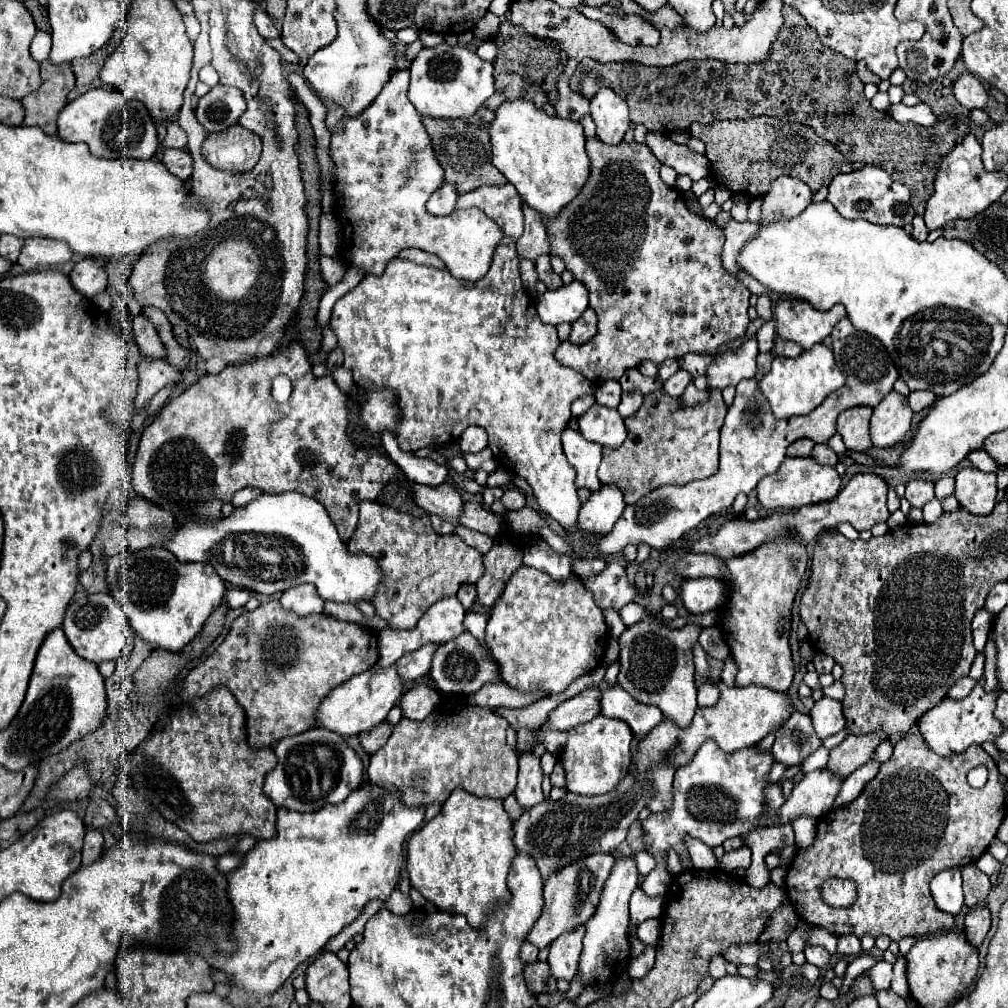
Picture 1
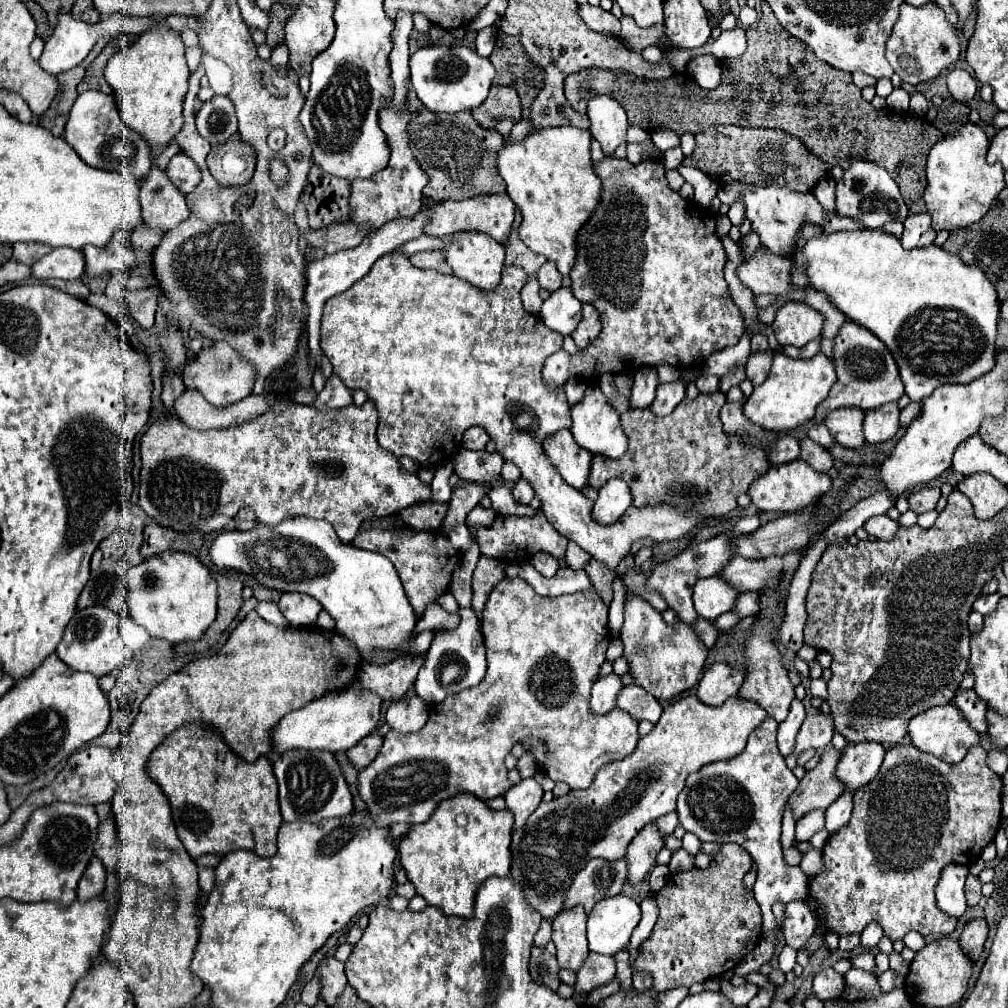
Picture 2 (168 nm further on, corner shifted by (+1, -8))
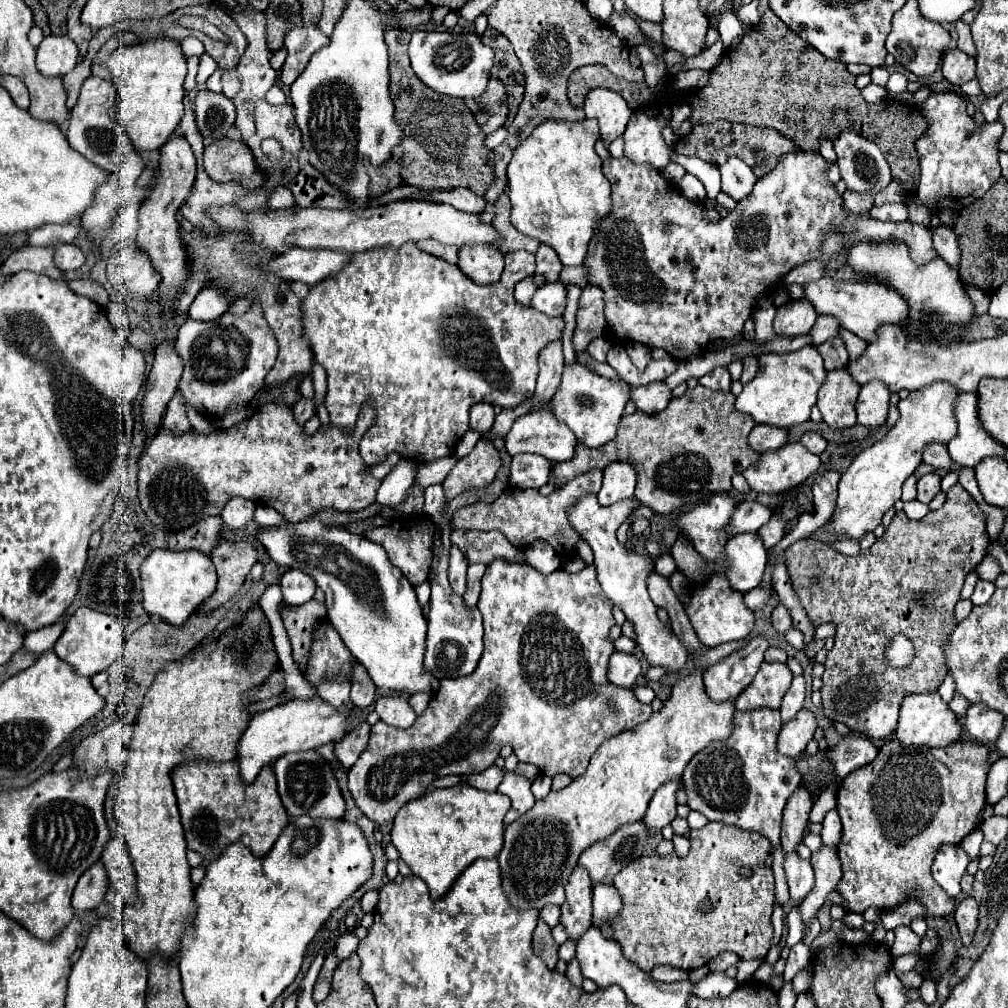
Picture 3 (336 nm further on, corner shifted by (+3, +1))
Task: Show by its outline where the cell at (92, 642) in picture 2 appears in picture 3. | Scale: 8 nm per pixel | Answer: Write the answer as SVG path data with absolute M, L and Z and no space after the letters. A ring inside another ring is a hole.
M79 608L73 616L69 616L67 626L59 640L53 646L53 652L67 662L71 668L75 668L81 676L93 676L97 672L107 670L121 654L123 654L123 622L117 620L111 614L103 614L91 608Z

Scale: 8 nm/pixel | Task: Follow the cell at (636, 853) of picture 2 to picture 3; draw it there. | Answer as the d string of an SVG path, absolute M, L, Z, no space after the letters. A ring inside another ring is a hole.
M681 780L677 782L665 782L665 786L661 786L661 790L657 790L657 794L653 794L653 800L647 808L647 814L643 818L643 822L651 828L651 830L661 830L663 826L671 824L671 820L677 816L675 806L675 792L681 788Z

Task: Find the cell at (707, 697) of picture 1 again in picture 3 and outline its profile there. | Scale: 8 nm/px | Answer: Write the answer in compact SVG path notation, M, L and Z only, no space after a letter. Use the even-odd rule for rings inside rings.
M757 636L739 652L709 666L705 672L705 690L709 698L717 702L735 702L735 698L753 682L755 674L759 672L767 648L767 638Z

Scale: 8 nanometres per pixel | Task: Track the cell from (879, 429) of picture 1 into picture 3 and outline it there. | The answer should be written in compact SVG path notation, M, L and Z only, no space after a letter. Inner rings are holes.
M877 380L867 382L865 386L861 386L855 410L857 410L857 424L881 426L887 420L889 388Z

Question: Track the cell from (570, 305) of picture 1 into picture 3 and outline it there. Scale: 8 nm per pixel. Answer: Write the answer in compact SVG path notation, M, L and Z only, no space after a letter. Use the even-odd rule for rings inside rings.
M561 282L543 284L541 288L535 290L531 298L531 308L547 316L561 316L565 310L565 298L567 298L567 290Z

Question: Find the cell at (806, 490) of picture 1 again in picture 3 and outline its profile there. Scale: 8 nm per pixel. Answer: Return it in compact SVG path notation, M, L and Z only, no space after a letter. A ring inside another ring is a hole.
M801 442L785 444L773 452L761 454L759 462L749 466L743 476L751 490L779 494L795 488L821 466L819 456L811 454Z

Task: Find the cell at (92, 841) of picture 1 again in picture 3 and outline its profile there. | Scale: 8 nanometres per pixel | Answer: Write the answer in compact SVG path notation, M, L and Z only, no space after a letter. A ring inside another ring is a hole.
M101 862L93 864L79 878L79 882L73 890L73 908L75 910L95 910L101 904L107 888L109 888L109 886L105 886L105 882L107 882L107 874L105 874L103 864Z

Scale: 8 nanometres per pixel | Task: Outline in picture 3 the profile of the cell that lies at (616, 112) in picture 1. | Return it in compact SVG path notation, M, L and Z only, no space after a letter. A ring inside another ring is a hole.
M595 88L587 94L583 110L587 118L595 118L601 128L601 138L605 142L613 142L619 138L633 114L627 102L613 90Z

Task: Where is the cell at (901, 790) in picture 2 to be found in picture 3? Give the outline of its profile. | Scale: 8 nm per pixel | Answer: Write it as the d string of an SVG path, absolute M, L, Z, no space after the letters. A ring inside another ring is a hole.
M889 740L883 744L883 748L879 750L877 758L873 762L869 762L869 766L861 766L855 770L855 774L849 774L849 778L843 780L839 792L837 792L837 812L841 816L841 824L843 824L843 838L841 838L841 844L839 844L839 850L837 850L837 856L841 860L841 866L843 866L843 878L837 886L837 890L841 892L843 896L843 908L849 910L849 912L857 912L857 914L863 914L869 906L875 906L875 908L895 908L907 900L911 900L911 890L921 890L921 898L913 898L913 900L919 900L927 906L927 916L947 916L953 912L955 908L955 900L949 898L949 894L945 894L945 890L941 890L941 886L937 886L937 882L933 880L931 876L931 864L935 860L935 854L937 850L943 846L943 844L959 844L969 832L973 832L979 824L979 818L981 818L981 810L985 806L985 780L987 780L987 772L991 768L989 760L987 760L987 754L989 754L989 748L983 746L983 744L977 744L977 742L967 742L967 740L957 740L953 742L951 746L947 748L923 748L923 746L903 746L901 742L897 740Z

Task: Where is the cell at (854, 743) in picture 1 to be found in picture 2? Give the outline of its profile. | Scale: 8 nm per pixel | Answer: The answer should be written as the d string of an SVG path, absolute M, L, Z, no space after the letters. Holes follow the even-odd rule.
M827 749L821 755L817 767L813 771L807 771L805 777L799 781L799 787L789 797L795 819L801 819L813 809L827 809L843 793L843 781L835 775L839 755L841 751Z

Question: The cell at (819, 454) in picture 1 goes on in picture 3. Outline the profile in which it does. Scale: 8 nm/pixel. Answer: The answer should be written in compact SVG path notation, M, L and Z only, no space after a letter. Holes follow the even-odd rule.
M807 432L807 434L803 434L801 436L801 442L807 446L807 450L811 450L813 454L821 454L823 450L825 450L825 446L827 446L827 442L823 440L823 436L821 434L817 434L817 432Z

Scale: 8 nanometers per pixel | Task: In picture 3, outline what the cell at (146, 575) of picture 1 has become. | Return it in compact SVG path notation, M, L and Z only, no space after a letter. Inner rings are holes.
M153 550L141 566L143 608L149 614L161 616L171 624L183 624L197 606L213 594L217 586L217 572L209 556L199 550Z

